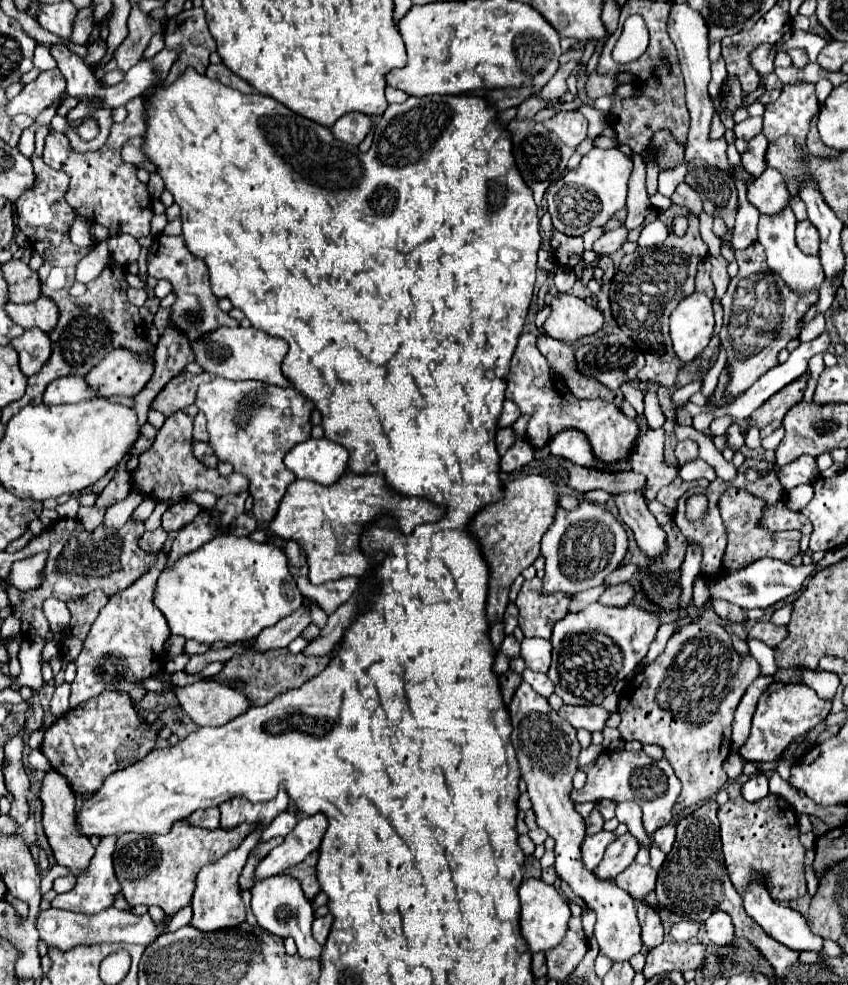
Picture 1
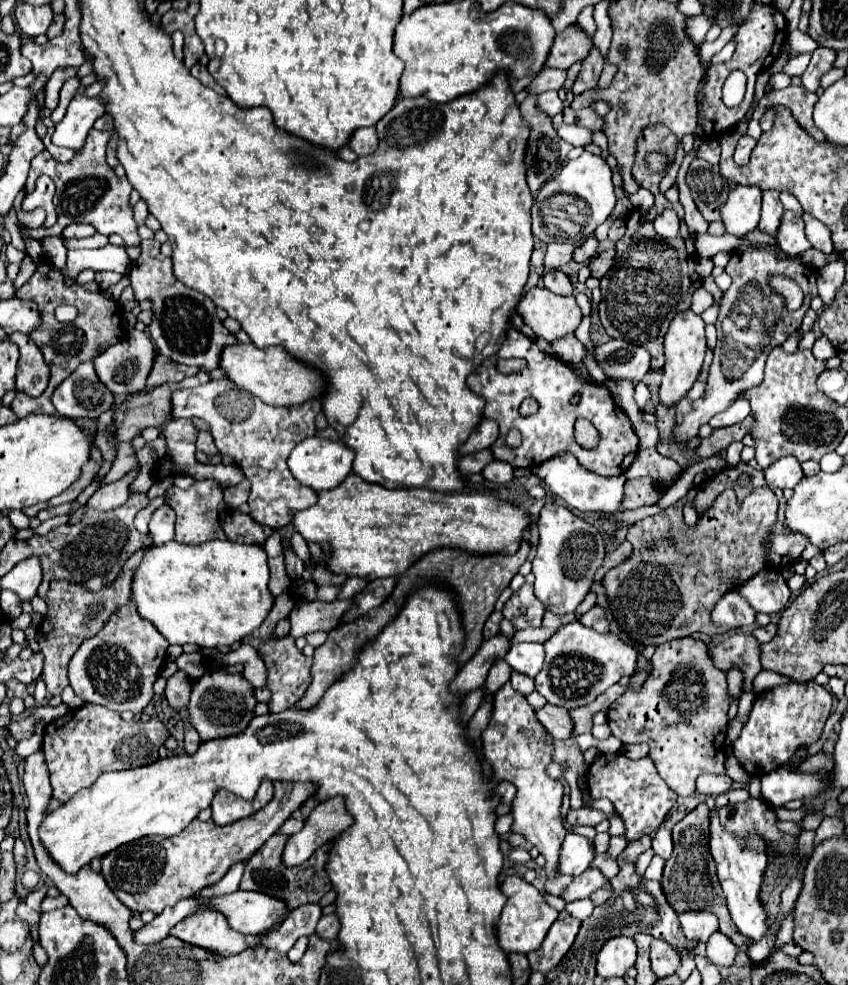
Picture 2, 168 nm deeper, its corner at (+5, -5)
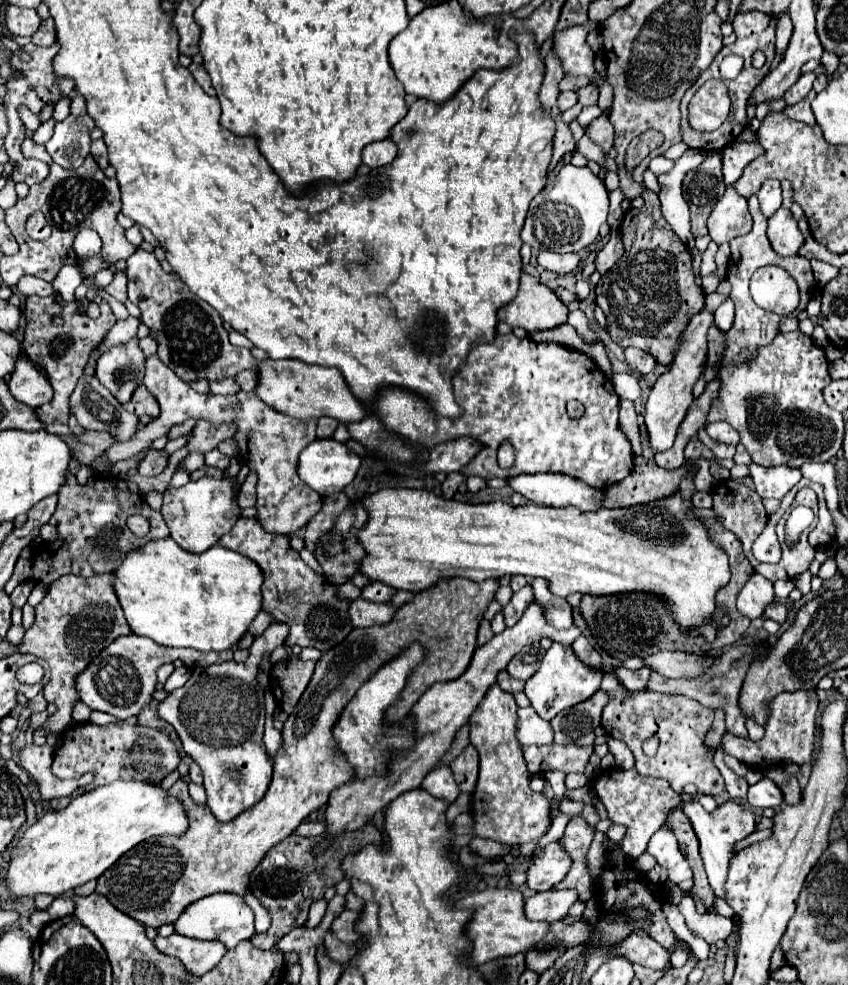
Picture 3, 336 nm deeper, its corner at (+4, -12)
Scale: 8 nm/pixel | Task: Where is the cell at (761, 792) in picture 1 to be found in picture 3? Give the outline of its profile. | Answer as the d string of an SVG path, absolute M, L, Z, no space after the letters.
M727 800L725 804L717 806L713 812L705 812L699 802L681 804L681 810L689 816L689 820L691 820L691 824L693 824L693 830L697 832L699 846L701 846L701 858L703 858L703 866L705 866L705 872L707 872L707 876L709 876L711 888L715 890L717 896L721 896L723 900L727 900L727 898L725 898L725 894L727 894L727 892L725 892L725 882L727 882L729 862L731 862L731 858L737 854L735 844L741 842L743 838L747 838L748 835L755 831L755 815L751 814L749 810L745 810L745 808L743 808L739 802L735 802L735 800Z

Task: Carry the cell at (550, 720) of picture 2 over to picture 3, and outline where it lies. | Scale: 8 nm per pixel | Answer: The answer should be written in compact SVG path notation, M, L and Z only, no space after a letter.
M519 708L519 720L521 724L517 730L517 738L523 746L553 744L551 722L541 718L533 708Z

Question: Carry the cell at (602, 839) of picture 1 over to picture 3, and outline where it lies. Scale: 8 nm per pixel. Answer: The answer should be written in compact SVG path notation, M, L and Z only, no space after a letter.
M551 842L537 858L533 858L533 864L527 872L527 886L535 892L545 892L559 884L571 866L573 860L567 854L565 846L561 842Z

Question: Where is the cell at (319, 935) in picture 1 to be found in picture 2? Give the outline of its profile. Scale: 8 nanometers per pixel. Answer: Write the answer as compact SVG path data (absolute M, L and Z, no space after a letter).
M336 913L332 915L322 915L320 921L318 921L318 927L316 927L316 933L322 937L322 939L336 939L338 937L338 931L340 931L340 921L336 917Z

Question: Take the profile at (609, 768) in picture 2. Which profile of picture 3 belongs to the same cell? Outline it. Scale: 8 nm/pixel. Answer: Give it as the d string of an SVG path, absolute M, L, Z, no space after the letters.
M635 768L603 770L603 774L593 780L593 788L595 788L597 798L605 804L609 818L615 824L623 824L627 828L627 832L621 840L621 848L625 854L635 856L635 858L645 852L649 838L663 826L667 814L681 804L681 796L677 792L673 792L673 788L669 788L667 780L641 776Z

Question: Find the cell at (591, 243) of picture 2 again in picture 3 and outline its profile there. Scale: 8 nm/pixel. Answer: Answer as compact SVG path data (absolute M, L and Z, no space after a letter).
M543 250L543 252L539 252L537 262L539 262L539 266L543 266L543 268L547 268L551 272L569 274L579 266L581 256L579 254L555 254L555 252Z

